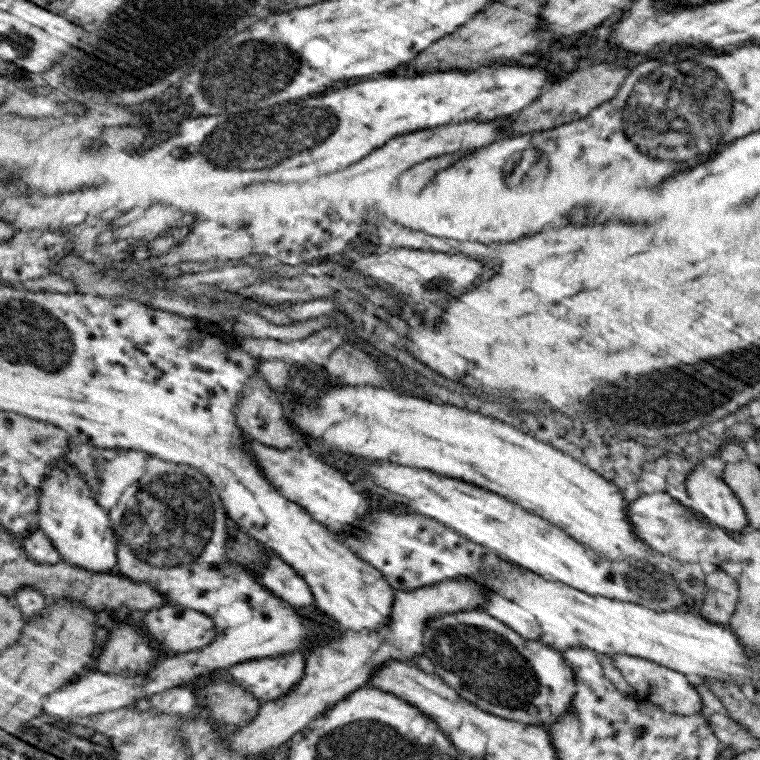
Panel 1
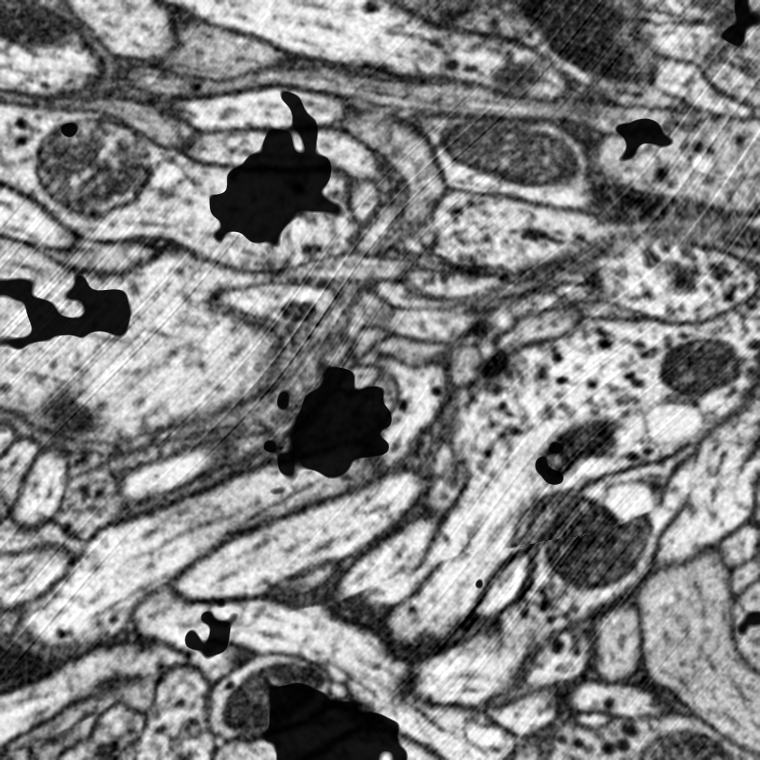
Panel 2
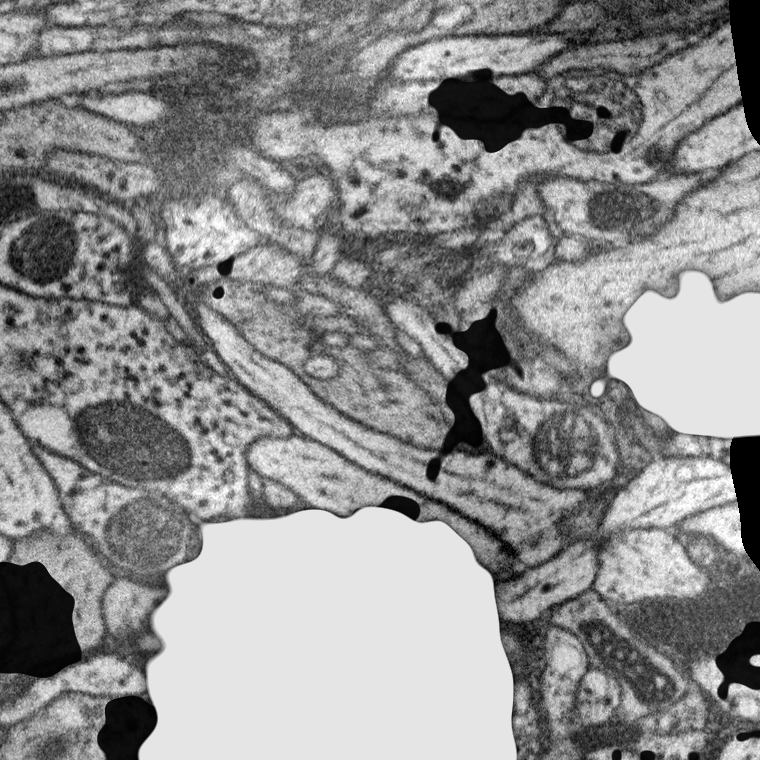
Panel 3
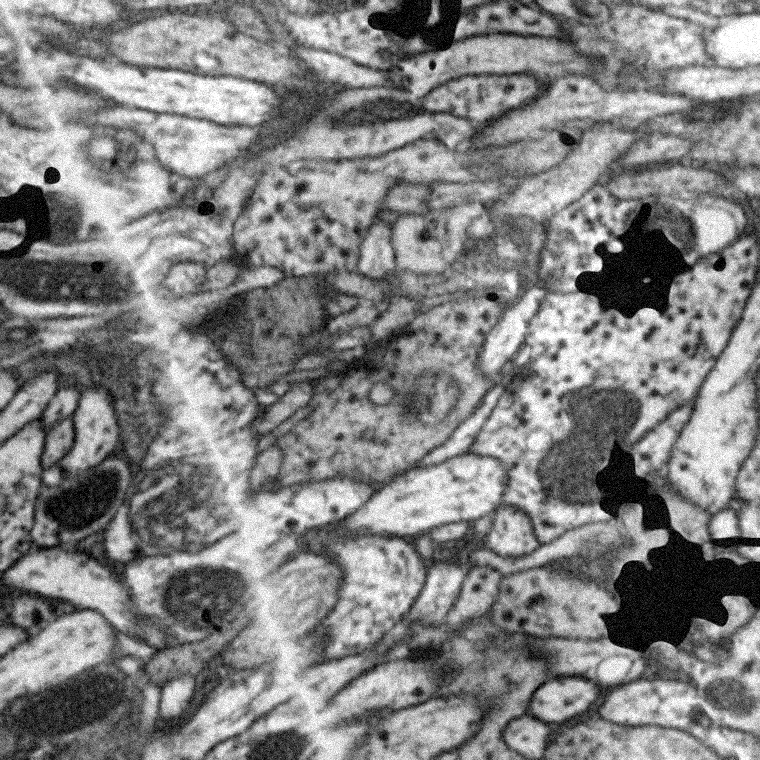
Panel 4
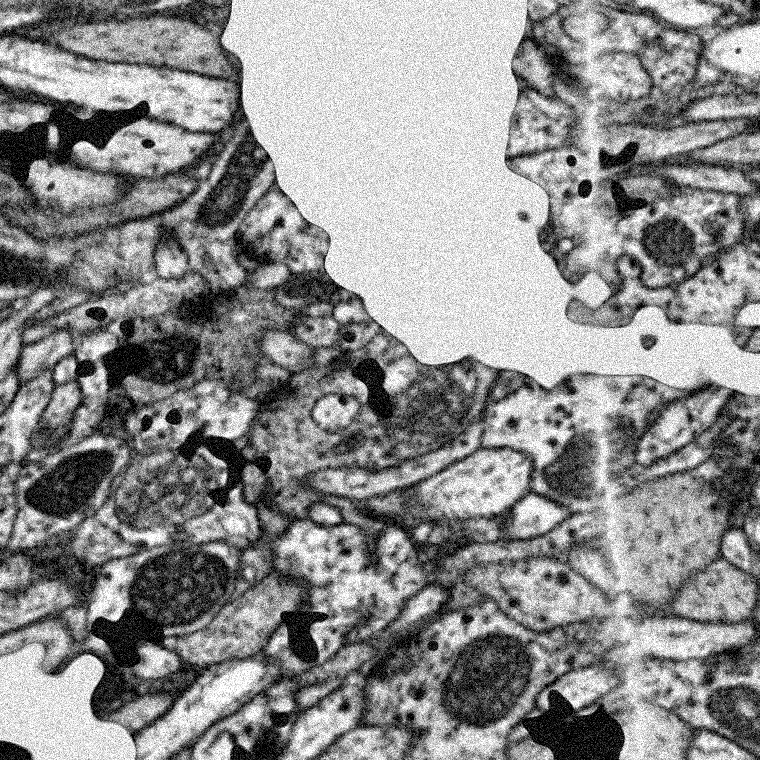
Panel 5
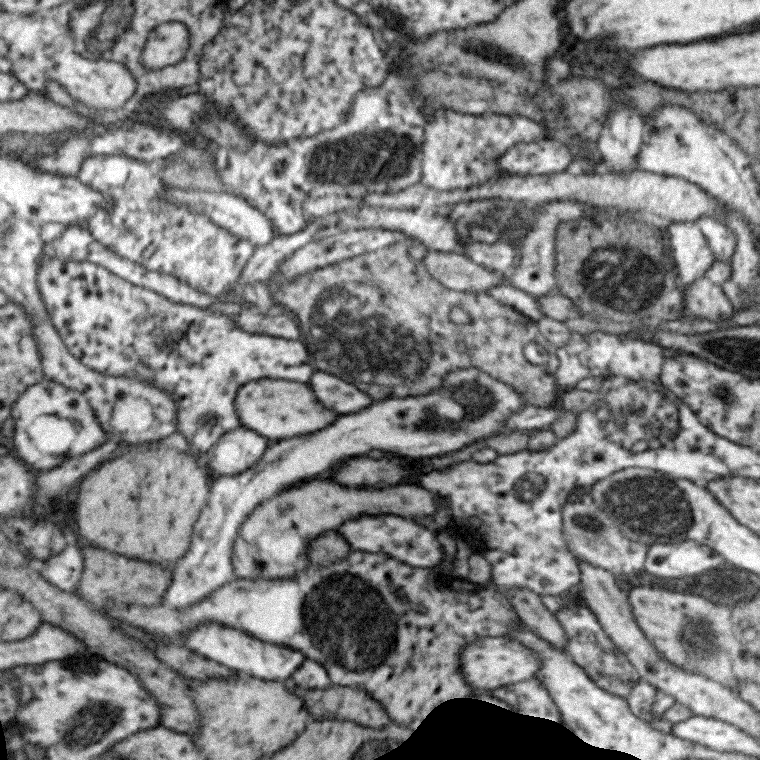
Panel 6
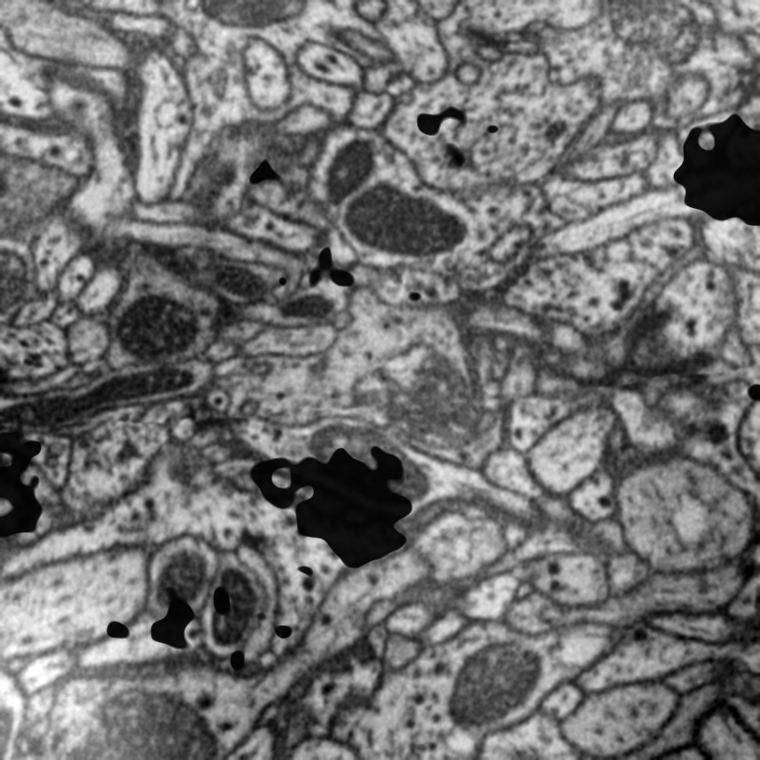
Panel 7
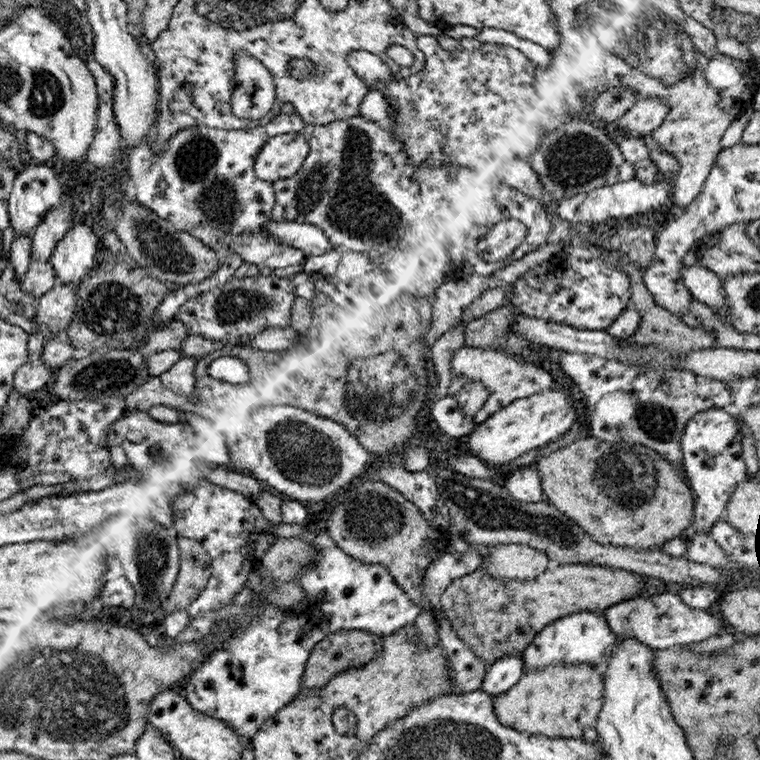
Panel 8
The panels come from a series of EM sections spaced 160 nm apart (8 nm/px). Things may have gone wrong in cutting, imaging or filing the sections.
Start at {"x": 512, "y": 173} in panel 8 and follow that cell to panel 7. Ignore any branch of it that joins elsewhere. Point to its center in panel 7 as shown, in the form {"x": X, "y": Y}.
{"x": 577, "y": 201}

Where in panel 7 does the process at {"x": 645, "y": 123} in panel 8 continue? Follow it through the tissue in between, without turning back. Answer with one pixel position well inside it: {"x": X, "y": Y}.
{"x": 635, "y": 116}

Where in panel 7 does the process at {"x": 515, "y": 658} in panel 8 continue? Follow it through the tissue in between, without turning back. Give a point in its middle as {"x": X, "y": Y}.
{"x": 559, "y": 703}

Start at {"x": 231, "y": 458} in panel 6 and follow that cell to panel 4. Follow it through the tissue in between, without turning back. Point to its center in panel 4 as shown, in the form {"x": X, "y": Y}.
{"x": 511, "y": 535}

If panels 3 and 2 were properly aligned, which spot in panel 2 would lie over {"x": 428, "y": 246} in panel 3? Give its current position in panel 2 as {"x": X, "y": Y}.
{"x": 292, "y": 282}

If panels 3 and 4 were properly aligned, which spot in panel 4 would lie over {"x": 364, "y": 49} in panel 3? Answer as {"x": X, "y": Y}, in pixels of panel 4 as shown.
{"x": 350, "y": 86}

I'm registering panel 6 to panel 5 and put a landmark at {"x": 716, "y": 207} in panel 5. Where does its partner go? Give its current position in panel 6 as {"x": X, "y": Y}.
{"x": 83, "y": 201}

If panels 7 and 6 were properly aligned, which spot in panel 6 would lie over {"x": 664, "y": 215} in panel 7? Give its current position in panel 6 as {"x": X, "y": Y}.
{"x": 122, "y": 205}

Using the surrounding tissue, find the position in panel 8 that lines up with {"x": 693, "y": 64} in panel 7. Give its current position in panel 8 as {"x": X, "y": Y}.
{"x": 680, "y": 92}

